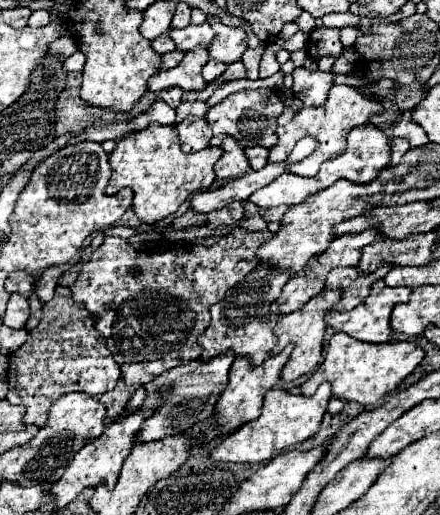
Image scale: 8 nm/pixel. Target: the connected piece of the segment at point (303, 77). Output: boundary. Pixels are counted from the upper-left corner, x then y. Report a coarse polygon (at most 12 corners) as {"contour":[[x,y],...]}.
{"contour":[[294,69],[293,91],[308,105],[322,105],[332,73]]}

